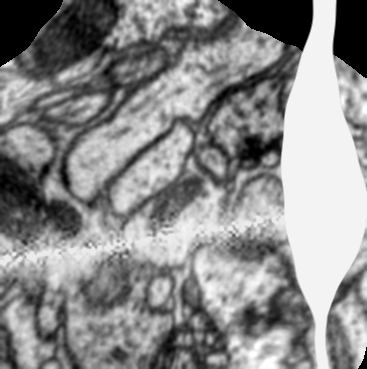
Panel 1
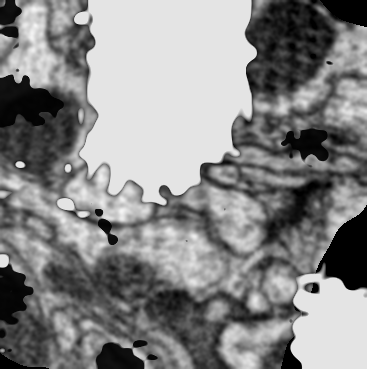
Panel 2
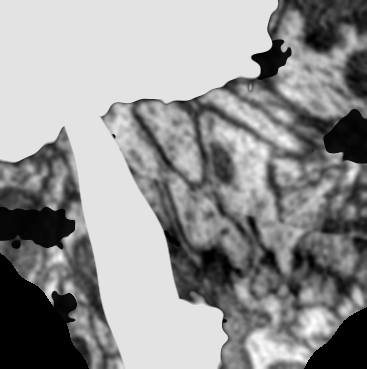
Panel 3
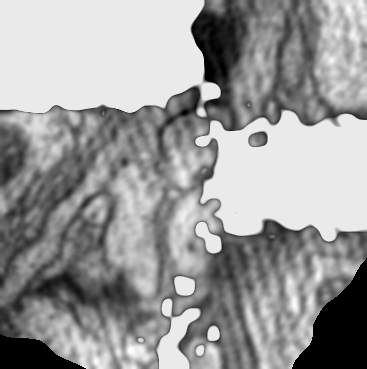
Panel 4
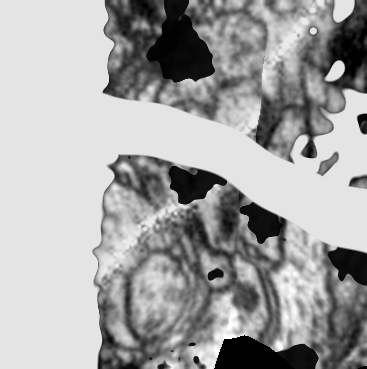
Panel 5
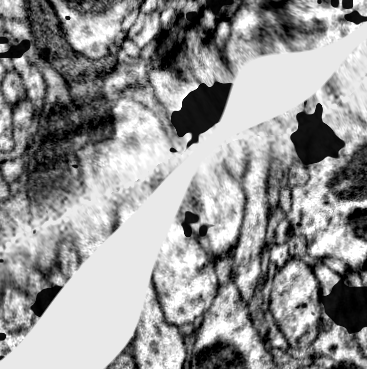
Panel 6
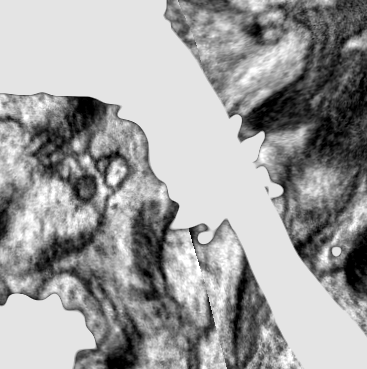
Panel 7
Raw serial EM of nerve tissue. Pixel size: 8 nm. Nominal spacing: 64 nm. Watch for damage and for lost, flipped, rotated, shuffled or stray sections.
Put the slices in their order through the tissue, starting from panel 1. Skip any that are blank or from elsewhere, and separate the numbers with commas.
1, 7, 5, 3, 6, 4, 2

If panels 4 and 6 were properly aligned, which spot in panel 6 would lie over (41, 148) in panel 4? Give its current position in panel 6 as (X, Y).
(311, 198)

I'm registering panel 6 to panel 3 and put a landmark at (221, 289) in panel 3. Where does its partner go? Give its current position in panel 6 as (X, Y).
(94, 107)

